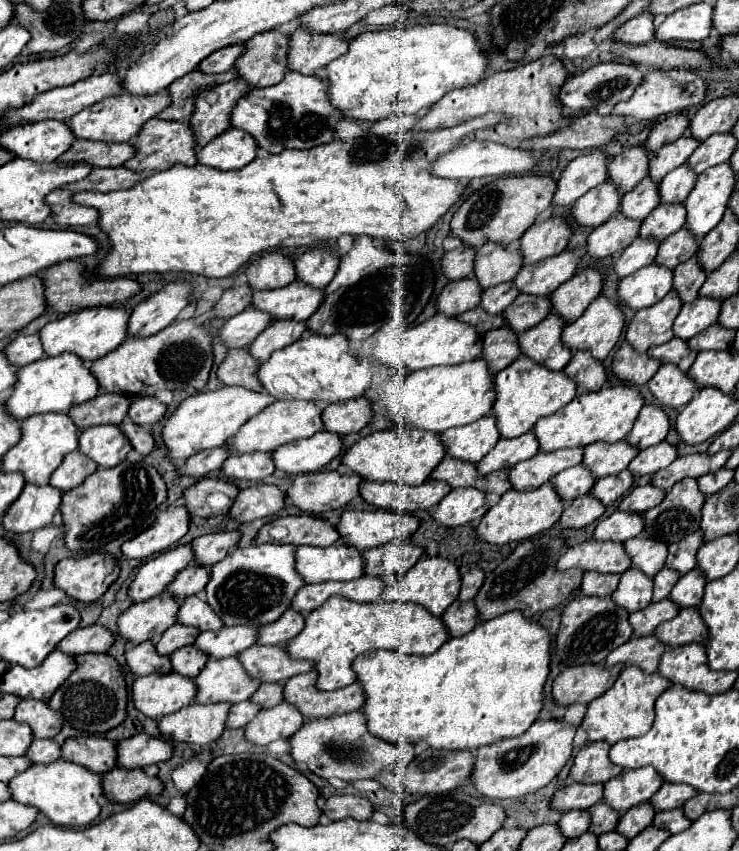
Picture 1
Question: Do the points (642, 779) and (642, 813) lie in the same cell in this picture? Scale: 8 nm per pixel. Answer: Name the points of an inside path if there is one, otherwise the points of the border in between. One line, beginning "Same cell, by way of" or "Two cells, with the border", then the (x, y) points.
Two cells, with the border (620, 815), (625, 814), (625, 812), (627, 812), (629, 808), (637, 806), (637, 804), (642, 804), (643, 802), (651, 801)

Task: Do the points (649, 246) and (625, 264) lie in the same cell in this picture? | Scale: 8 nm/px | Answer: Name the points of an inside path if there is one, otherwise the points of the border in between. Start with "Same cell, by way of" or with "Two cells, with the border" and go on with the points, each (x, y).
Same cell, by way of (638, 260)

